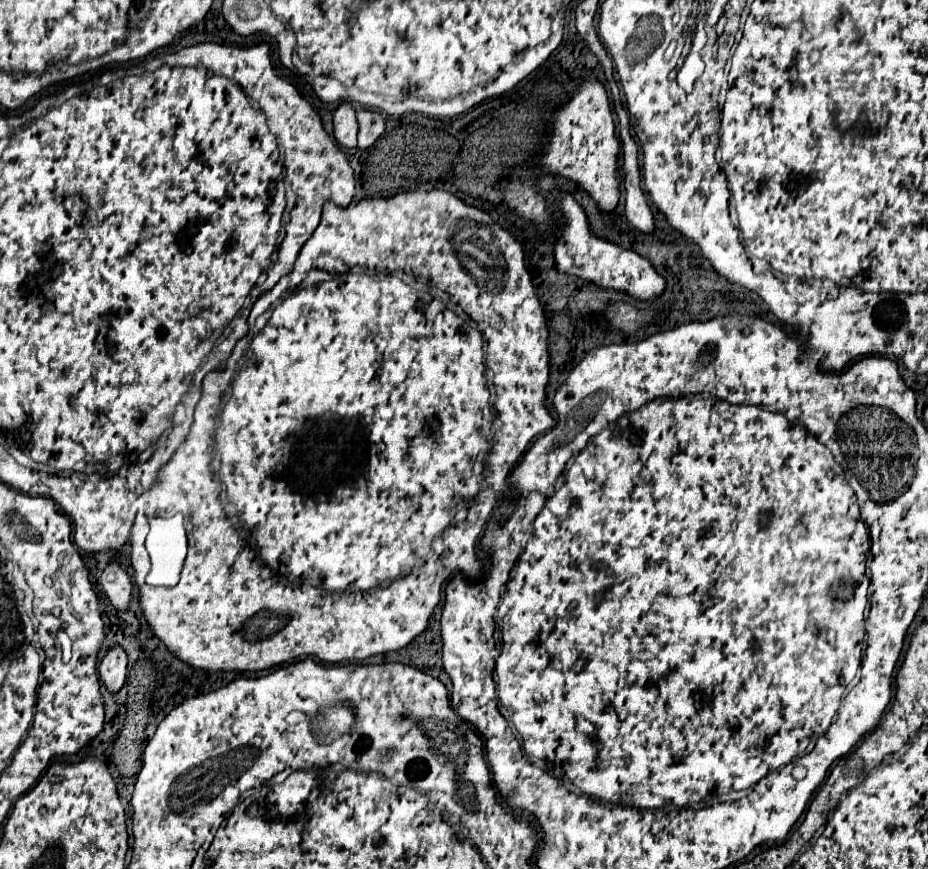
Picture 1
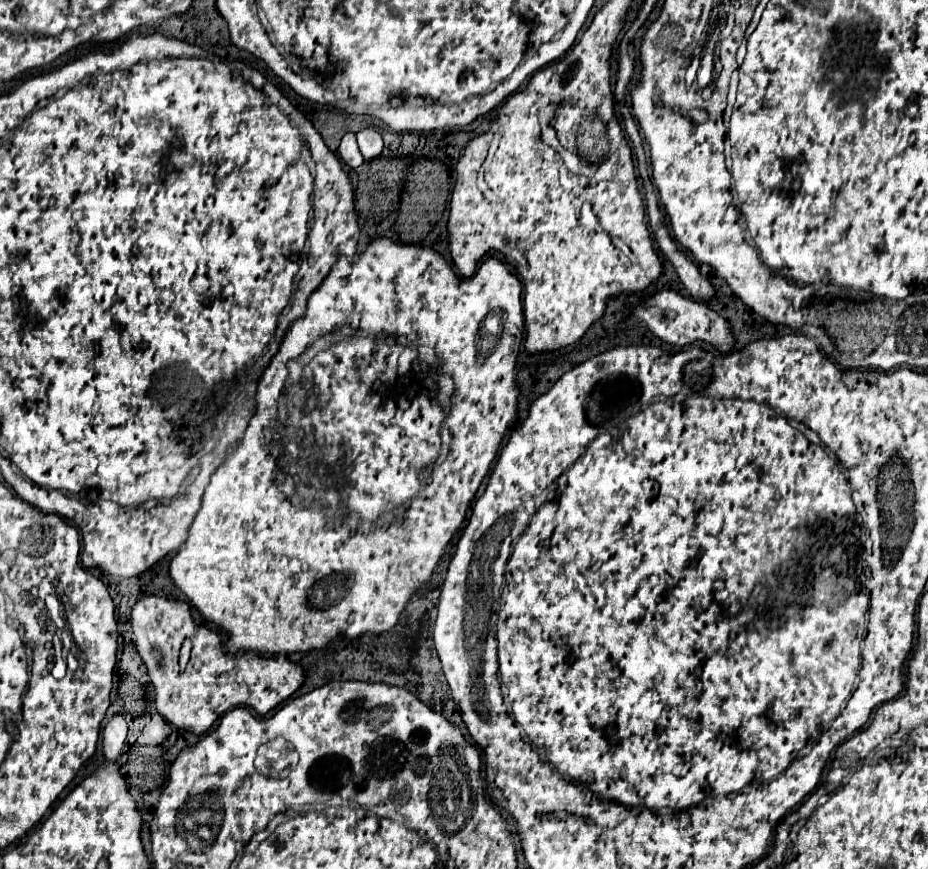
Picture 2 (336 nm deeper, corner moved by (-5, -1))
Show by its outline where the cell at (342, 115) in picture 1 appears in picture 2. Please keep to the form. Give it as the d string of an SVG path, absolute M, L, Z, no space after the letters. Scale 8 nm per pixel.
M348 132L342 138L340 148L338 148L338 154L340 154L342 162L348 164L350 168L358 168L364 162L364 158L362 158L362 154L358 150L358 144L356 144L356 134L352 134L352 132Z

